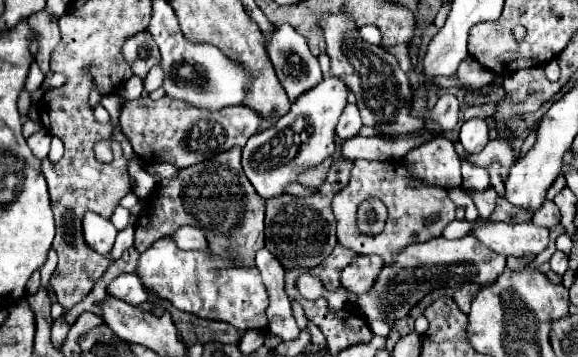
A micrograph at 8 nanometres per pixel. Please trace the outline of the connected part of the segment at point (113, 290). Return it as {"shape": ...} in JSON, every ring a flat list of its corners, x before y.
{"shape":[[121,275,109,285,109,295,123,299,129,305,141,305,149,299,149,291,143,287,137,275]]}

